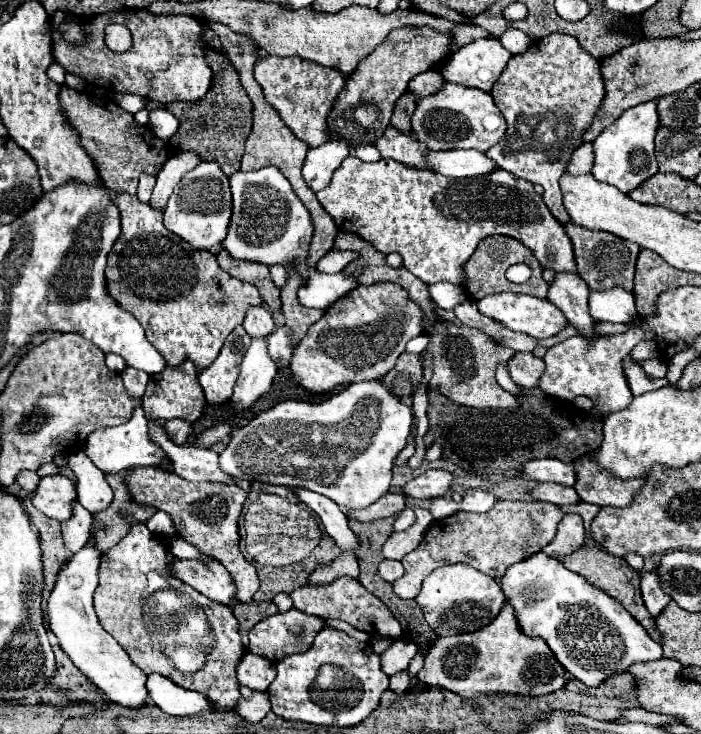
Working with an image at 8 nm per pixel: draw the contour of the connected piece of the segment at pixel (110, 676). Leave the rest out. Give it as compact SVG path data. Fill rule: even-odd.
M81 548L79 552L75 552L63 564L63 568L59 570L59 576L57 576L57 584L55 584L55 588L53 588L51 596L49 596L49 606L47 606L49 626L51 626L51 632L59 638L59 644L61 644L63 652L107 696L109 702L119 704L119 706L125 706L125 708L141 708L141 706L145 706L149 702L149 696L147 696L147 690L145 690L147 674L143 670L139 670L139 666L135 666L131 662L131 658L117 644L117 640L113 640L113 636L103 630L103 626L99 624L97 614L93 610L93 592L95 592L95 588L99 584L99 578L97 578L99 560L101 560L101 552L97 548Z

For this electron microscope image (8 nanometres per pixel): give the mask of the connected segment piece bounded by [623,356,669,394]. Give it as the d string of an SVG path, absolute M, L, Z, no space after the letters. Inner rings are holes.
M629 356L629 360L623 362L623 374L625 374L627 384L629 384L633 394L645 394L649 390L659 390L659 388L669 384L667 378L651 378L651 376L647 376L643 372L641 364L635 362L631 356Z

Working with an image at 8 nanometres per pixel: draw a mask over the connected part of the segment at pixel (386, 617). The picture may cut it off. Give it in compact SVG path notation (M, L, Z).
M341 576L339 580L331 582L329 586L323 588L313 588L313 586L301 586L291 594L295 608L311 614L311 616L319 616L319 618L339 618L349 622L355 630L367 632L369 636L377 636L377 638L399 638L401 636L401 624L395 620L395 616L389 612L387 606L383 606L383 602L379 598L375 598L371 592L367 592L359 580L351 578L351 576Z

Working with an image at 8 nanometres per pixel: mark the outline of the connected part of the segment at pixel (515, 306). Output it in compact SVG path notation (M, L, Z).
M503 292L499 296L485 296L483 300L479 300L479 312L501 322L511 330L527 332L535 338L549 338L565 328L565 316L563 312L559 312L559 308L555 308L549 300L539 300L535 296L525 296L525 294Z

